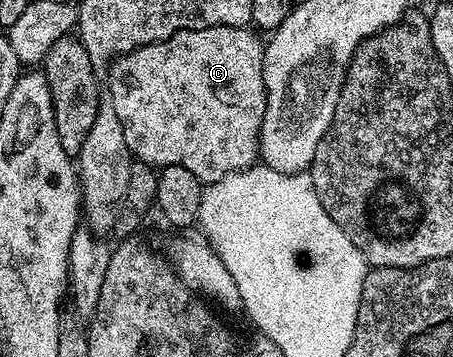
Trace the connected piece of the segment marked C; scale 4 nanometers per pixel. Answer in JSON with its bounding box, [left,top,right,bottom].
[108,26,266,184]

